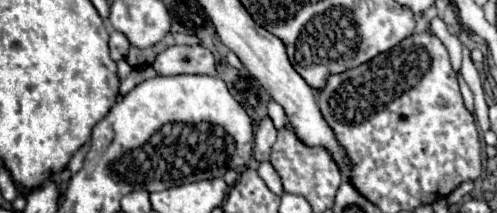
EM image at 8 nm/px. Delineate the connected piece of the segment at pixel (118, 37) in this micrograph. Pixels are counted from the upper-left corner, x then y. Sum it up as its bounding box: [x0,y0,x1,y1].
[110,30,130,62]

